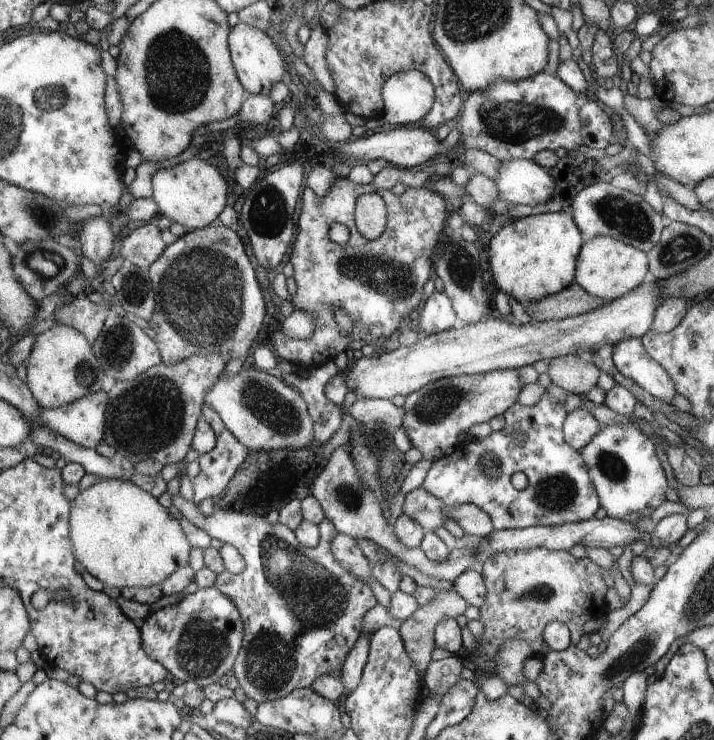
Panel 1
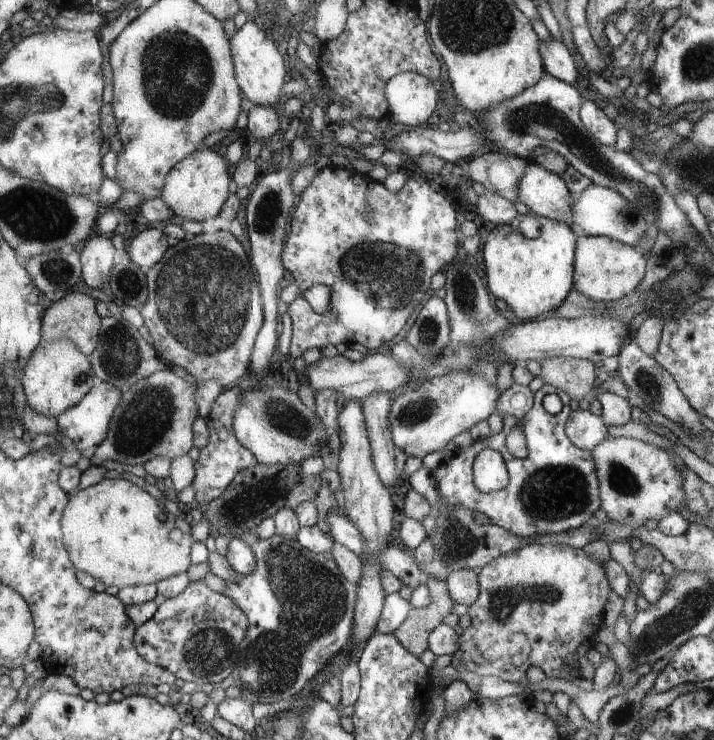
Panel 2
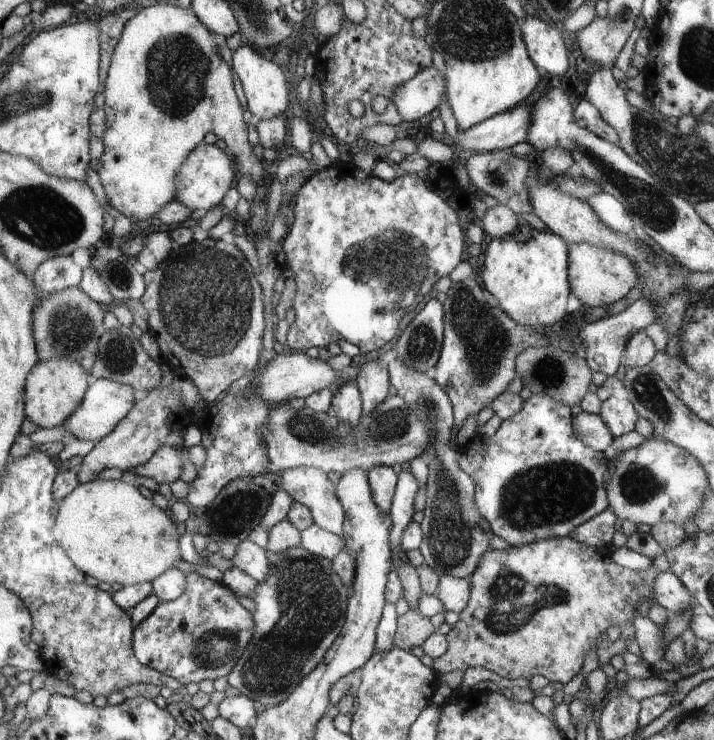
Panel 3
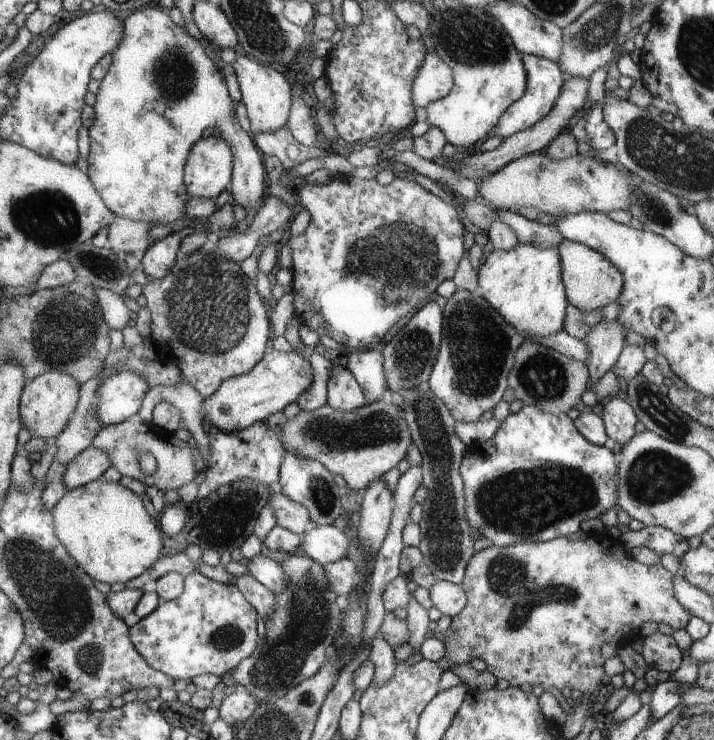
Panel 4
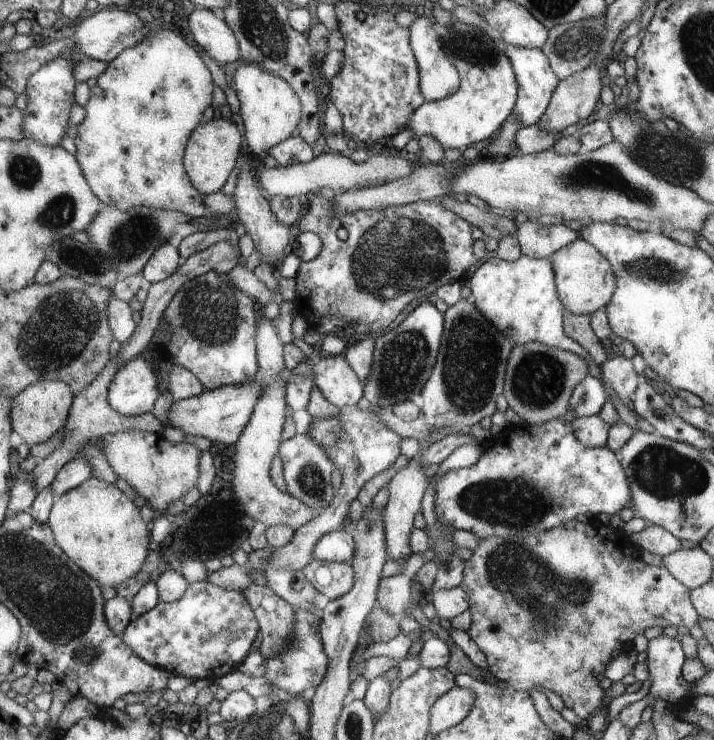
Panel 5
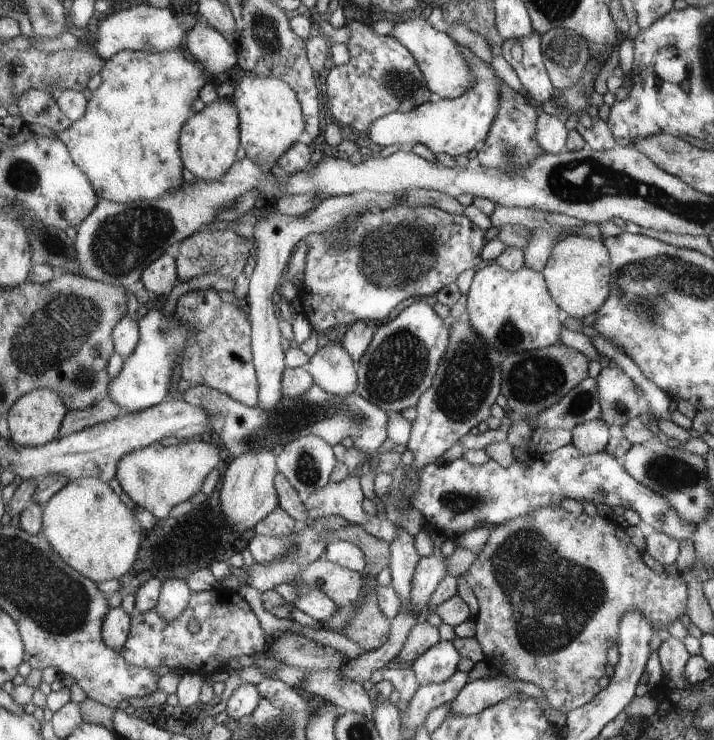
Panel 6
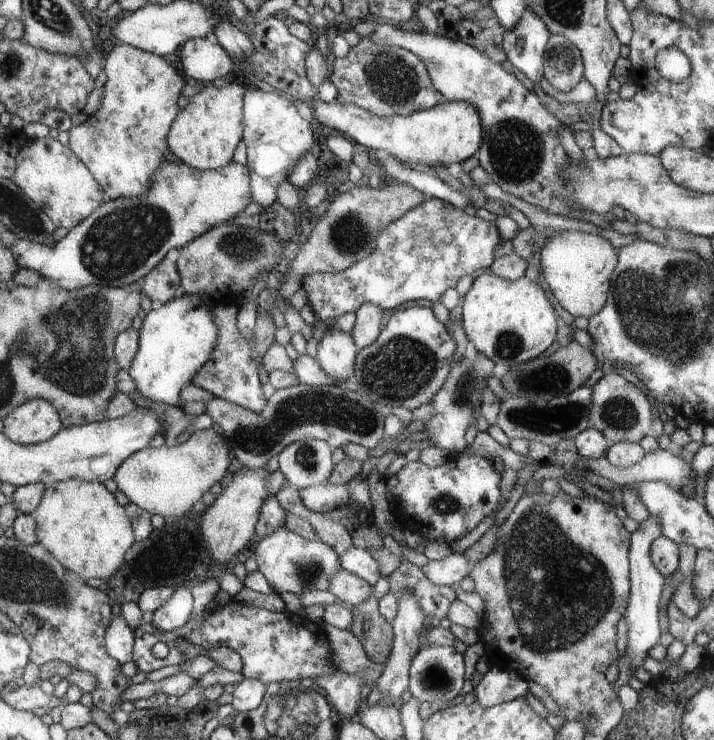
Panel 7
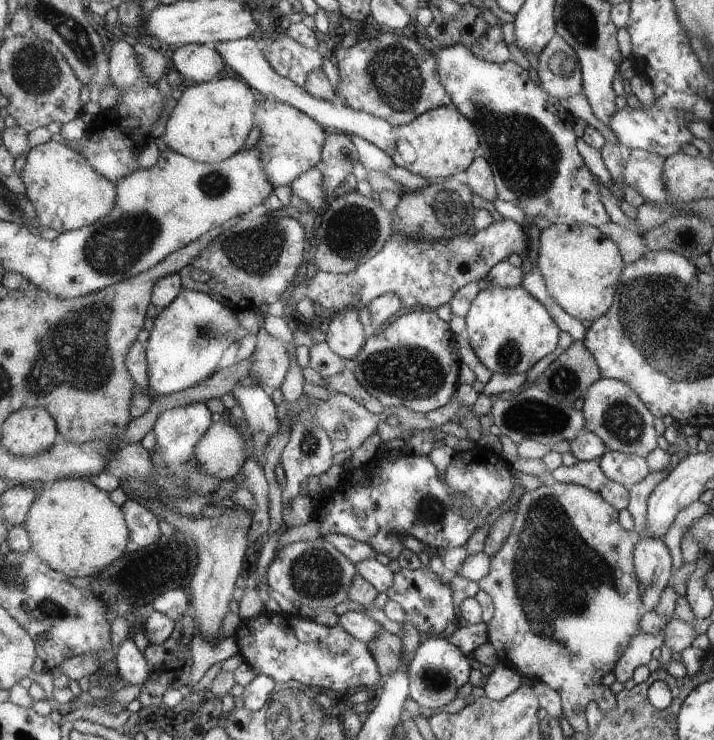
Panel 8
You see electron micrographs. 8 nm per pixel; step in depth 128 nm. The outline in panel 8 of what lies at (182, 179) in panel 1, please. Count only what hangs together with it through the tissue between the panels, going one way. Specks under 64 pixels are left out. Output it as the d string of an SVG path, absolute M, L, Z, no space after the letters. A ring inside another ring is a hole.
M222 78L182 88L182 97L171 110L168 124L160 140L168 149L177 150L191 160L216 164L230 159L242 149L252 130L252 114L256 114L254 92L240 78Z

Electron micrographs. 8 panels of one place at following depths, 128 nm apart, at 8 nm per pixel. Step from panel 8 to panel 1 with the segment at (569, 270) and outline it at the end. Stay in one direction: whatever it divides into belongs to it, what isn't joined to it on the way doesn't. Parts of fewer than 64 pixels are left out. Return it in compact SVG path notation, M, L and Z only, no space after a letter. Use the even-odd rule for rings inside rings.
M595 236L584 242L577 260L578 286L596 298L612 302L649 279L649 255L612 236Z

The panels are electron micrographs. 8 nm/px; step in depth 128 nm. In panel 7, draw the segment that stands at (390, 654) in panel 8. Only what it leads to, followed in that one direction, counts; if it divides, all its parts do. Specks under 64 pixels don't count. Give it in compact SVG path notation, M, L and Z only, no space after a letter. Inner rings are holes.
M374 587L372 595L365 602L351 608L351 614L353 624L348 631L358 638L367 658L377 664L386 663L393 646L393 629L390 622L379 614L379 600L374 595Z

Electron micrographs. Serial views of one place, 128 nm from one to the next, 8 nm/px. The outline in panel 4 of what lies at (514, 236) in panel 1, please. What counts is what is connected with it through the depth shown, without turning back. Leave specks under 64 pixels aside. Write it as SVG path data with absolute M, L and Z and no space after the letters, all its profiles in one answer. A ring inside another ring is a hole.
M519 243L513 250L492 250L477 270L480 296L510 325L528 337L546 337L562 331L568 306L560 250Z

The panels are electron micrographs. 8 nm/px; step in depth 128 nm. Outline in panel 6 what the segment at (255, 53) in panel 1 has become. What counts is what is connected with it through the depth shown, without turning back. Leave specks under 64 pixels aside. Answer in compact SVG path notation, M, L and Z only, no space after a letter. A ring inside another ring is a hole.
M246 71L240 78L232 98L237 112L241 116L241 144L247 157L256 161L264 171L270 171L273 165L284 155L305 132L304 110L297 101L297 95L288 84L273 77L264 77Z

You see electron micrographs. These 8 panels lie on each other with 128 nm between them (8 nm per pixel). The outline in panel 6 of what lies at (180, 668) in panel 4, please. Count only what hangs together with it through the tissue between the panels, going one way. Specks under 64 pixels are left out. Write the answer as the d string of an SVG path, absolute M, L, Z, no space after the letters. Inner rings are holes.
M220 588L192 592L188 607L172 621L165 620L154 609L136 614L131 620L129 636L121 652L129 664L144 669L168 666L204 678L222 670L231 659L252 656L266 648L266 636L258 624L258 618L238 591ZM190 620L198 622L198 632L188 628Z

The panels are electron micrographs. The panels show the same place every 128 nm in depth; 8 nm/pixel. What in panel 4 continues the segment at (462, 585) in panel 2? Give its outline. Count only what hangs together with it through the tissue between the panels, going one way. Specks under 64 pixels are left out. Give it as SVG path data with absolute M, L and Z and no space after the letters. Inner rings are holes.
M437 580L430 588L430 597L442 615L457 616L467 606L467 597L460 585Z

